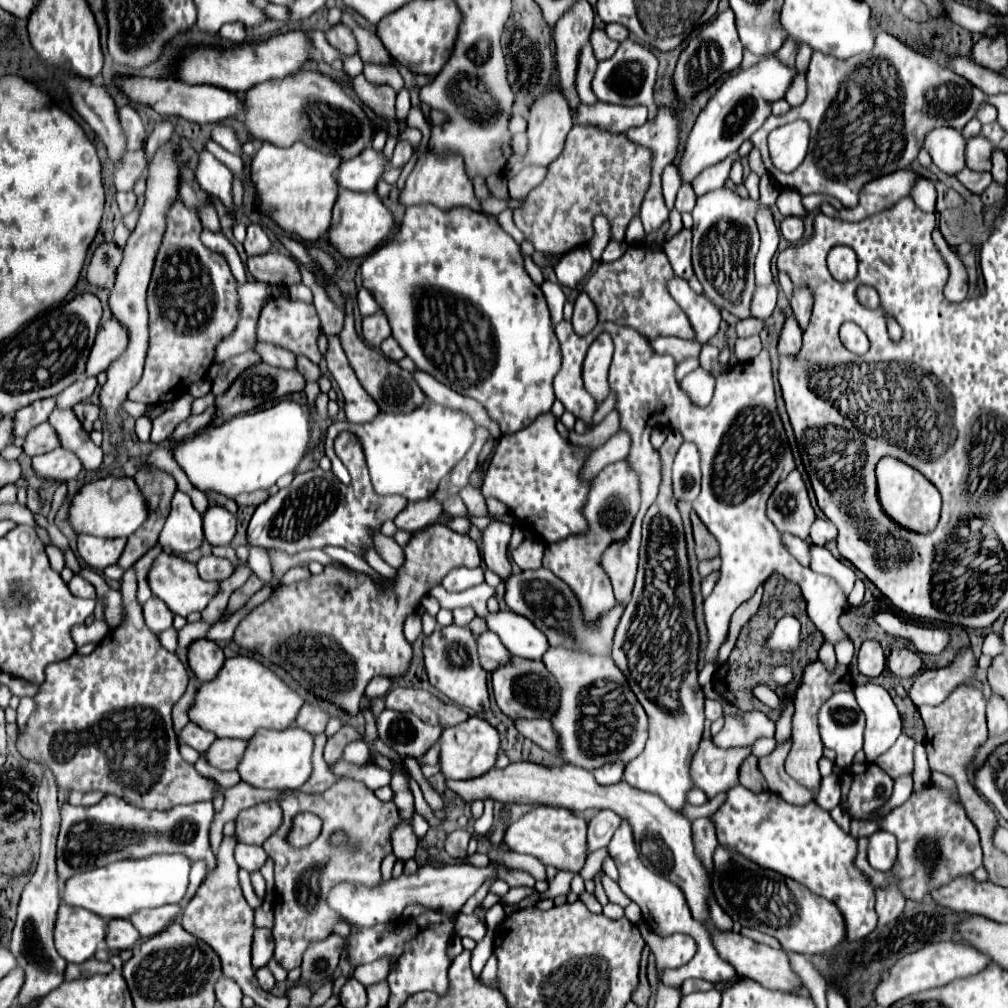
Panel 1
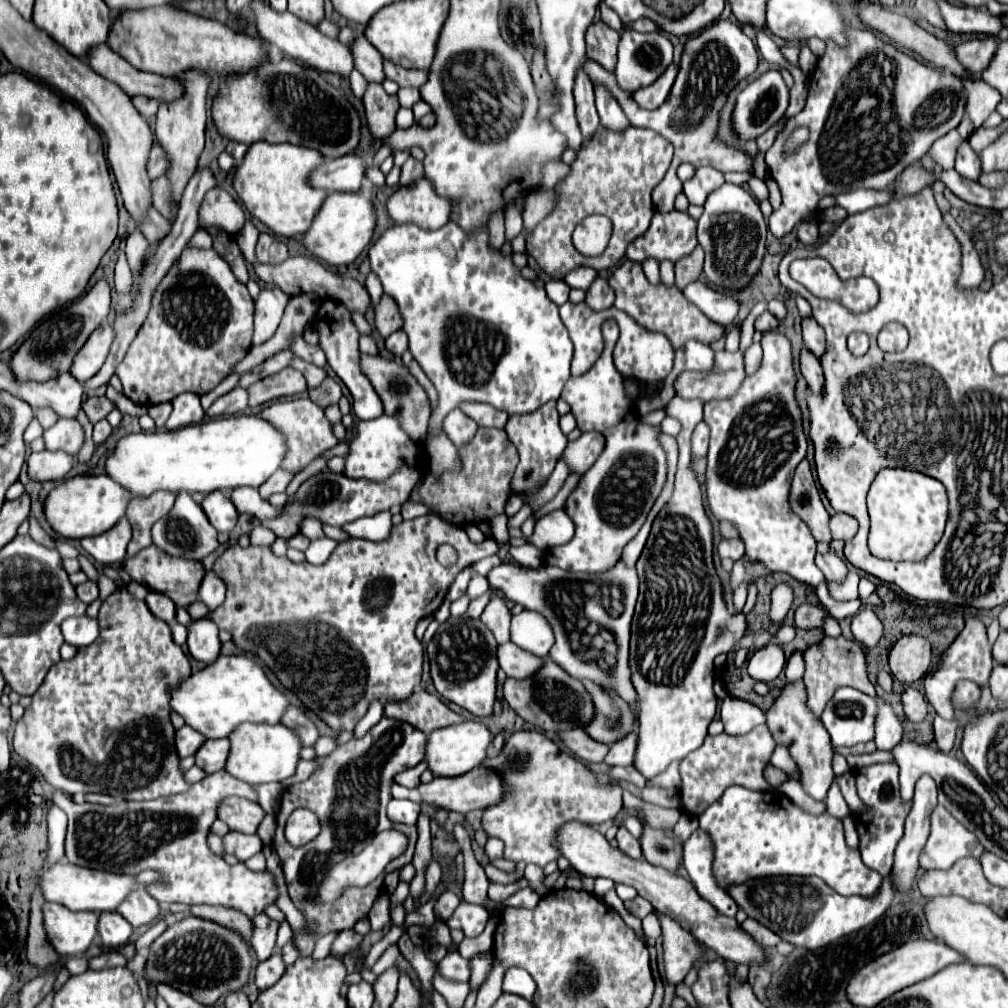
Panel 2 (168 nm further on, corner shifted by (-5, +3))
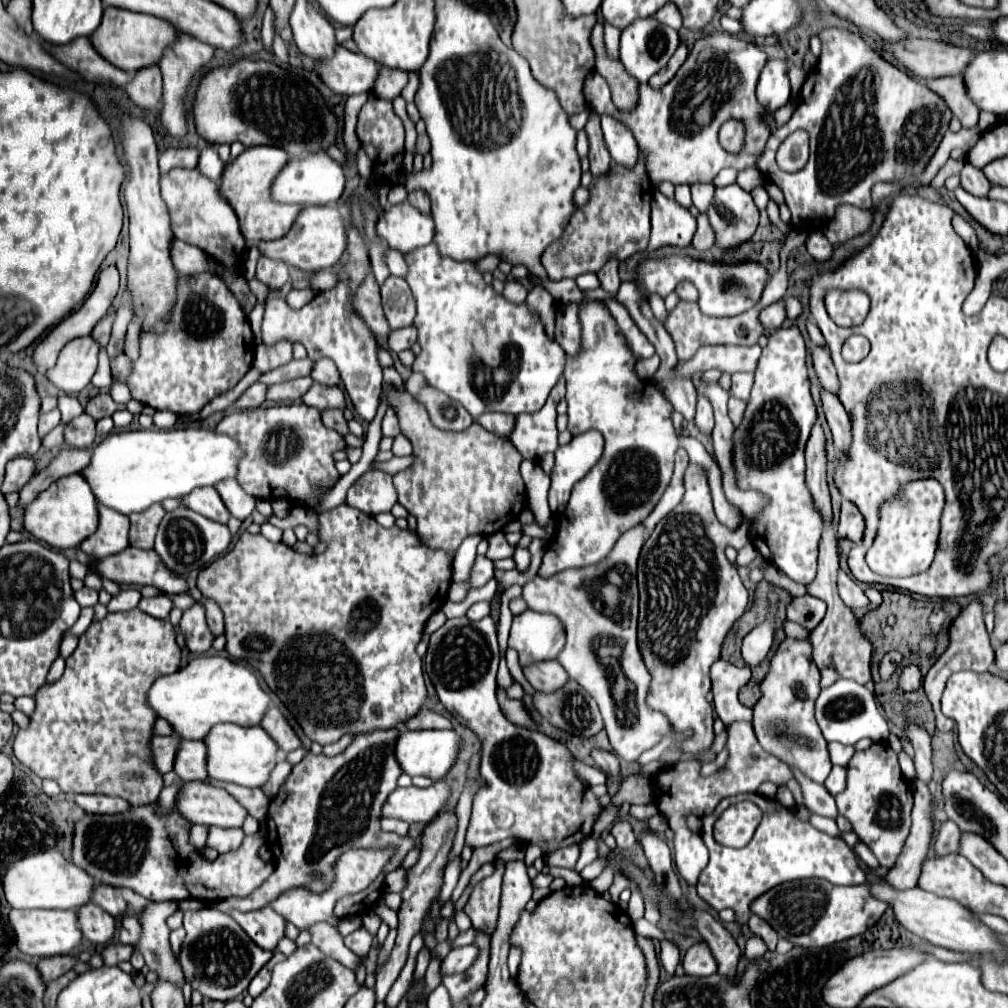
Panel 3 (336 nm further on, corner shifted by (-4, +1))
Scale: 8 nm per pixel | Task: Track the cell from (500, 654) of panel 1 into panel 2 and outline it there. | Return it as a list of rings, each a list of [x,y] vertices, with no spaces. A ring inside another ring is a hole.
[[[512,641],[498,645],[496,657],[498,657],[500,669],[508,677],[530,677],[534,669],[538,669],[538,665],[542,663],[542,657],[530,655],[528,651],[516,647]]]

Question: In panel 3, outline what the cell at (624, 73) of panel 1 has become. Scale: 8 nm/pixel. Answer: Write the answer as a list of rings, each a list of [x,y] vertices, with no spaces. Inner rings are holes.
[[[655,17],[637,19],[621,33],[621,63],[633,77],[639,79],[639,83],[647,83],[651,75],[655,75],[661,67],[665,67],[677,45],[679,45],[679,33],[675,29],[659,23]]]

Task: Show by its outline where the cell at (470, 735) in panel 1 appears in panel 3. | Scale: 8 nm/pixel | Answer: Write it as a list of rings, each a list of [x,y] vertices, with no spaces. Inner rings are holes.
[[[399,729],[397,741],[395,741],[395,759],[401,767],[403,773],[407,773],[409,777],[415,775],[423,775],[429,777],[433,781],[443,779],[447,775],[447,771],[451,769],[451,765],[457,759],[457,751],[461,747],[461,737],[453,731],[453,729]]]

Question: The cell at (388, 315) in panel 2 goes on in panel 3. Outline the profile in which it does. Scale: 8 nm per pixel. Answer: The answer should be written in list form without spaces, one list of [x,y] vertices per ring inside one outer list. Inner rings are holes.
[[[389,277],[381,285],[381,297],[383,297],[383,309],[385,317],[391,325],[391,329],[401,329],[413,325],[415,319],[415,299],[405,279],[401,277]]]

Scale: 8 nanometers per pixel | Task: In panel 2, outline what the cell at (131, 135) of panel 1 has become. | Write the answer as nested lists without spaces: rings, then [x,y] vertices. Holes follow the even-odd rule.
[[[138,95],[138,97],[134,97],[132,99],[132,103],[134,103],[134,107],[138,109],[138,113],[144,117],[144,119],[148,119],[148,117],[152,117],[152,115],[156,115],[156,111],[158,111],[158,101],[154,101],[154,99],[148,99],[148,97],[142,97],[142,95]]]

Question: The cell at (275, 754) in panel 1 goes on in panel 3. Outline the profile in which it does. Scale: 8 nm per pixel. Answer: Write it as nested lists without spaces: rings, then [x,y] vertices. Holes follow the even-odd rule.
[[[219,723],[205,735],[203,743],[207,747],[207,775],[215,781],[243,787],[261,787],[277,763],[279,749],[259,725],[237,727],[231,723]]]

